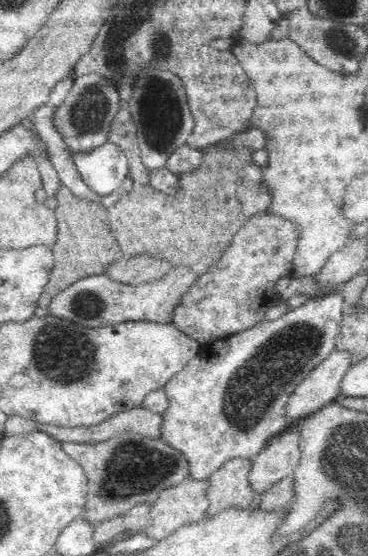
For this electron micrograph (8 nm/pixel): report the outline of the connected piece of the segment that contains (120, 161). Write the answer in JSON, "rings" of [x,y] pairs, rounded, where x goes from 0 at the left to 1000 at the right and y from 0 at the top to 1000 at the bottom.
{"rings":[[[304,254],[242,272],[193,273],[226,326],[264,351],[291,354],[345,326],[348,282]]]}

